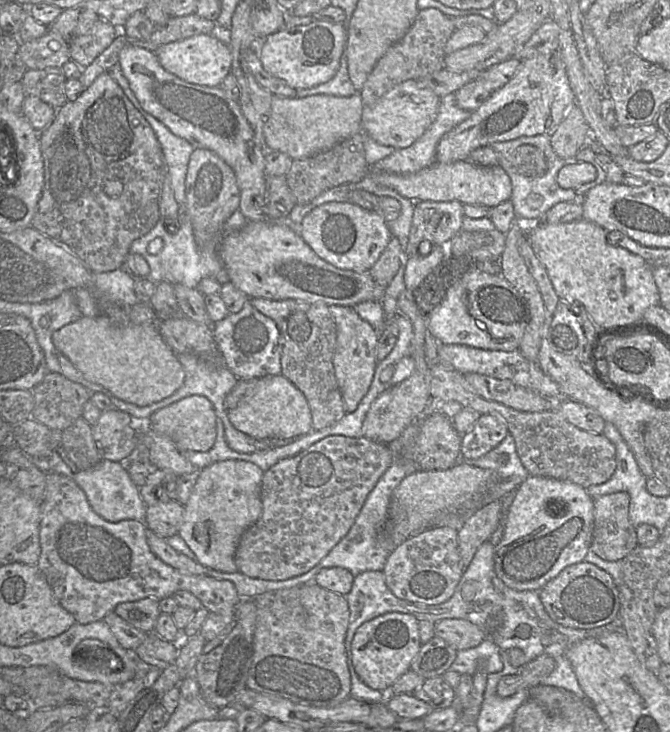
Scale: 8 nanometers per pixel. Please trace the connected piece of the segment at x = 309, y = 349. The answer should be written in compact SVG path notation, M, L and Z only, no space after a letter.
M296 299L249 300L259 312L276 323L282 334L281 374L304 394L311 410L312 429L322 430L336 424L347 412L333 365L336 325L329 306Z

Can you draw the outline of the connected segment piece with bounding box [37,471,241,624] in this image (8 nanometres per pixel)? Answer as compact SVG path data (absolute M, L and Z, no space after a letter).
M46 471L39 532L41 554L37 566L60 605L73 615L76 623L103 620L120 603L145 598L160 601L178 591L192 593L210 613L235 610L241 599L232 582L179 572L151 551L147 535L144 521L106 521L92 509L85 493L73 479Z

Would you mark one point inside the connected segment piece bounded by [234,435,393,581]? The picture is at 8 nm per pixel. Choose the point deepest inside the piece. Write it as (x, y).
(309, 501)

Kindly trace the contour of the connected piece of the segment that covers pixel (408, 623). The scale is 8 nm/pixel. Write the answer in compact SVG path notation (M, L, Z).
M390 612L361 624L352 640L352 665L370 688L388 692L410 666L421 648L419 620L411 614Z

